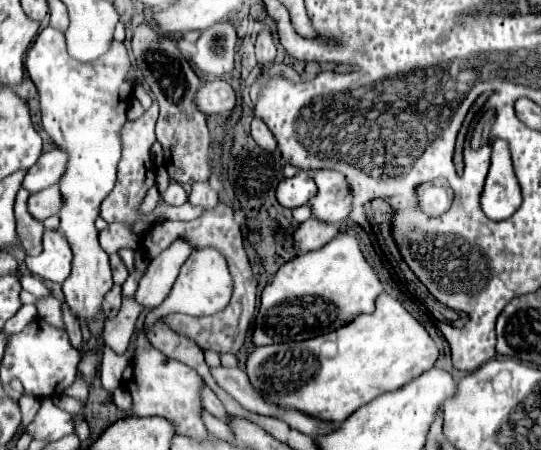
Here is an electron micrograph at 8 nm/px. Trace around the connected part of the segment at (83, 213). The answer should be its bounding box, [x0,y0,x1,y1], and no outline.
[26,27,134,325]

